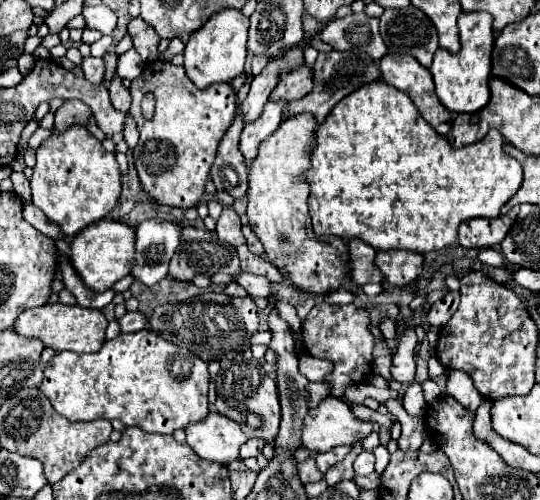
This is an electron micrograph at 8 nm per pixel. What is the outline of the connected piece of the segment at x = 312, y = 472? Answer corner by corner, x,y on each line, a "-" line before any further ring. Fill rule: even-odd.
310,457
302,463
298,463
298,477
302,483
310,483
310,481
320,481
322,473
316,469
316,461

